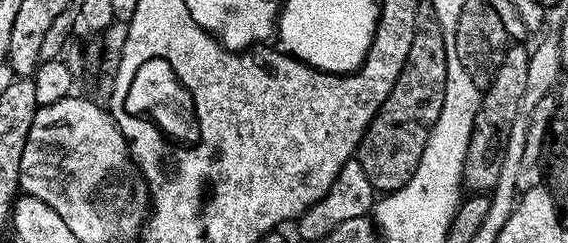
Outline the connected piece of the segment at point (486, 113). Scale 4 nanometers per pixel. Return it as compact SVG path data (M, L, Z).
M515 43L508 48L507 54L499 69L492 77L490 85L482 94L479 110L473 123L473 131L469 139L469 151L465 155L463 164L463 184L476 194L483 195L495 188L497 175L501 175L501 163L505 145L509 143L509 131L513 119L519 114L519 104L525 95L525 75L529 75L529 59L531 58L528 46Z

